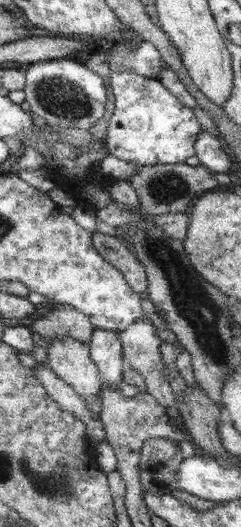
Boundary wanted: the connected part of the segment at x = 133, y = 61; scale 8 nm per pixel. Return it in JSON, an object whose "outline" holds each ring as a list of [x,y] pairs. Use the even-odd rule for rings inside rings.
{"outline":[[[143,40],[135,51],[131,51],[129,45],[123,42],[113,46],[107,53],[110,73],[135,73],[155,78],[163,71],[163,56],[149,41]]]}

